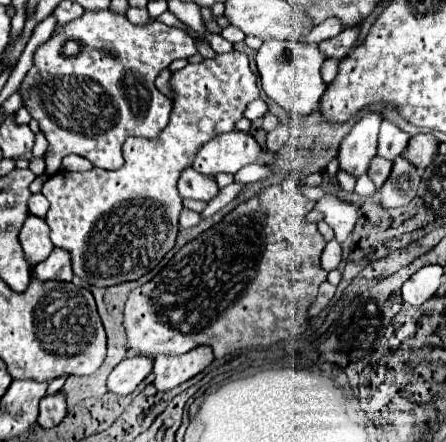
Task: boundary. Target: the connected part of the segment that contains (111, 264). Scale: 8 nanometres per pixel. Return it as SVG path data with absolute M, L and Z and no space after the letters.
M238 51L222 53L200 63L188 63L184 69L172 73L170 89L174 93L174 107L168 125L154 139L128 137L122 147L124 165L120 169L108 171L92 167L90 171L82 173L58 171L56 175L48 177L42 187L44 197L50 201L50 211L44 219L52 229L52 243L70 251L74 273L90 285L110 287L124 281L140 279L164 259L164 255L174 247L178 235L178 215L182 211L182 197L176 189L176 183L180 173L192 165L200 145L220 133L232 131L236 123L244 117L248 103L260 97L256 77L248 67L248 57Z

